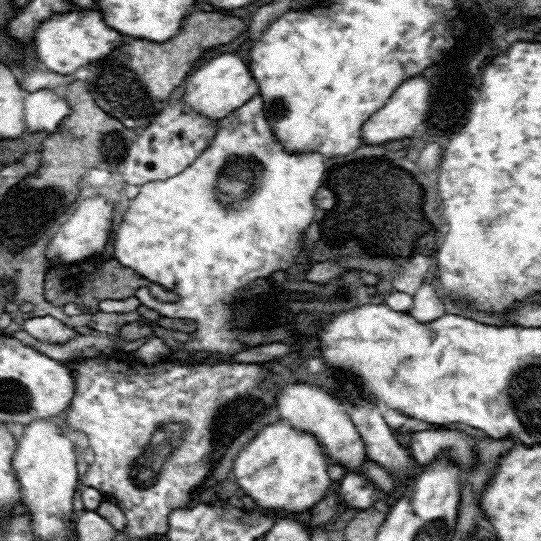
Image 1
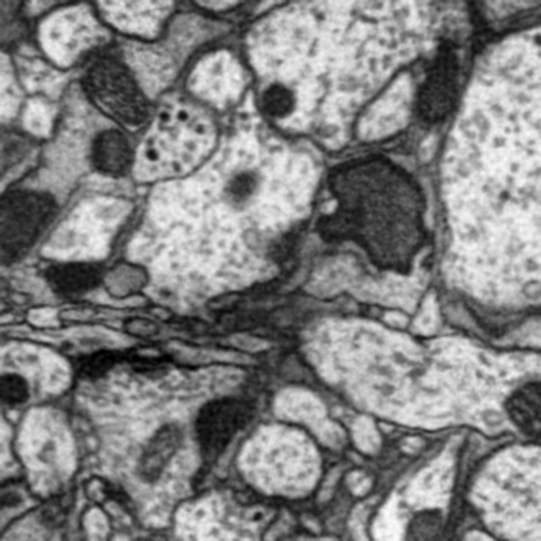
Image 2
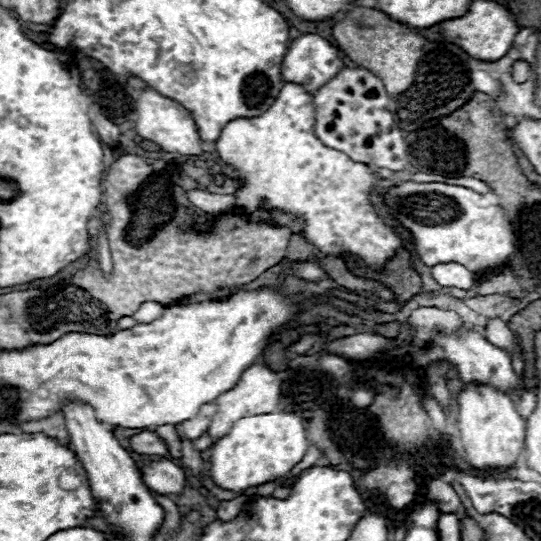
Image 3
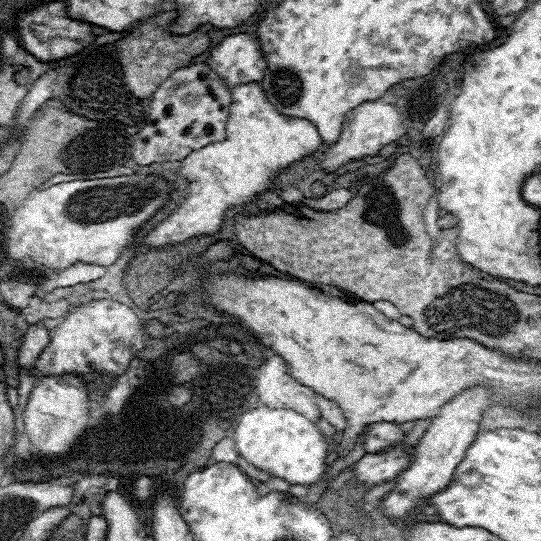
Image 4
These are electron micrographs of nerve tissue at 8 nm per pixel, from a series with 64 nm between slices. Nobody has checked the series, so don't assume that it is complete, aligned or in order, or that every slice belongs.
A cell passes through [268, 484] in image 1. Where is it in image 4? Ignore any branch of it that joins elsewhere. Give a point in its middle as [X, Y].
[291, 447]

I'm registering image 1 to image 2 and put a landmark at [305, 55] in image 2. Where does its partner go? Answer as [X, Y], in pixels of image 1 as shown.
[312, 65]

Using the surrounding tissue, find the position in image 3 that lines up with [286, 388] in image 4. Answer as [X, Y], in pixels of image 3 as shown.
[252, 391]

